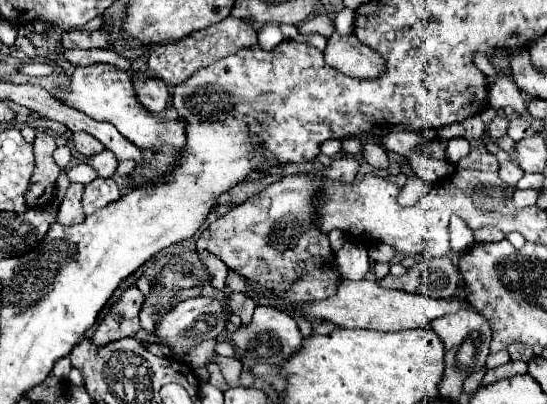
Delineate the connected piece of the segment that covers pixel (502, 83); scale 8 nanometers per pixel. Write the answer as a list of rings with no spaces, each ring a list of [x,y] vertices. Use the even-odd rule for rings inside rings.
[[[501,75],[499,77],[499,81],[495,81],[491,87],[489,87],[489,103],[491,103],[491,107],[495,107],[495,109],[501,109],[501,107],[507,107],[507,105],[511,105],[519,115],[525,115],[527,111],[527,107],[525,107],[525,101],[523,101],[523,97],[521,97],[521,91],[517,89],[517,85],[509,79],[509,77],[505,77],[505,75]]]

